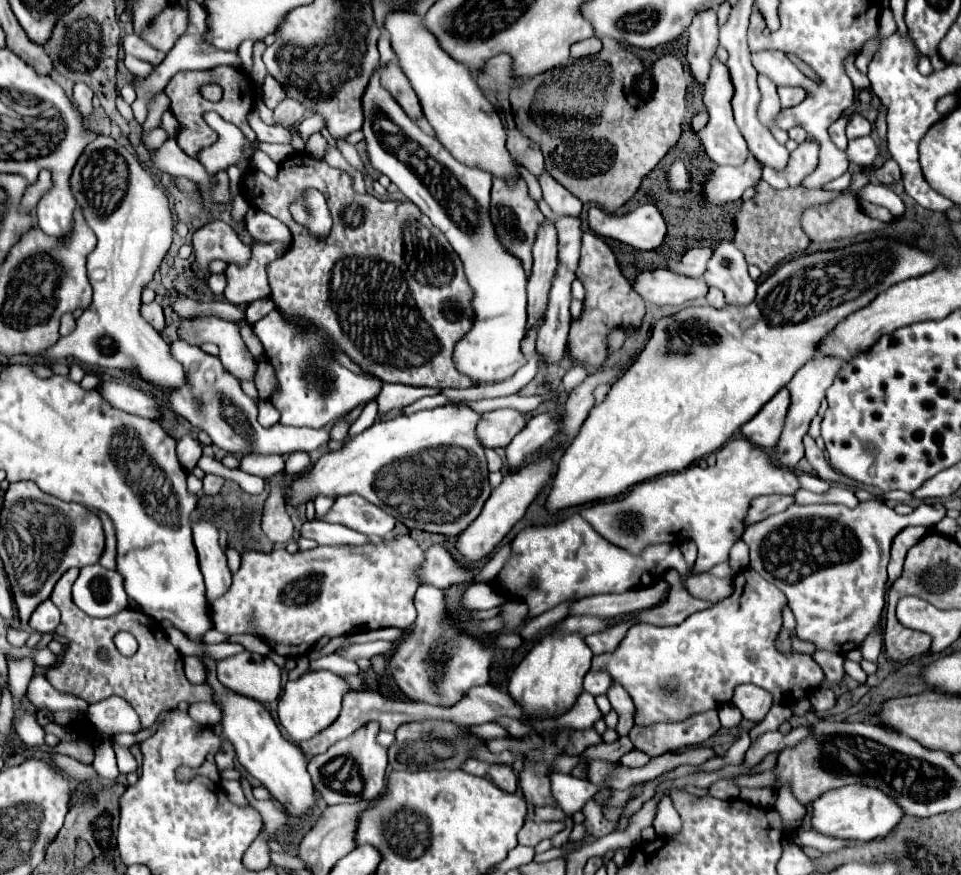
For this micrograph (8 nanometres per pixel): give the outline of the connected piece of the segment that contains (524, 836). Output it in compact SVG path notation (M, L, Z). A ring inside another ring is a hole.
M527 821L521 831L517 833L517 841L519 845L529 845L535 847L539 841L553 837L555 833L563 831L565 823L563 821L549 821L549 823L535 823L535 821Z

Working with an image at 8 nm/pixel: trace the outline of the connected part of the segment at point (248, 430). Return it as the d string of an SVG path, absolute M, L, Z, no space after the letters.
M173 341L171 351L173 351L173 357L177 361L181 361L183 371L187 375L187 383L179 389L161 387L157 383L149 383L149 385L159 389L167 397L171 409L177 415L185 417L193 427L205 431L217 447L221 447L223 451L233 453L233 455L247 455L247 453L285 455L285 453L295 453L295 451L313 451L329 441L329 433L335 423L339 423L339 421L349 423L349 425L355 423L365 407L365 405L361 405L361 407L349 411L349 415L343 415L341 419L335 419L333 423L329 423L321 429L285 427L285 431L269 431L269 429L261 427L257 421L257 403L259 401L247 397L241 391L239 381L229 371L225 371L219 357L211 357L211 355L203 353L199 347L187 345L185 341Z

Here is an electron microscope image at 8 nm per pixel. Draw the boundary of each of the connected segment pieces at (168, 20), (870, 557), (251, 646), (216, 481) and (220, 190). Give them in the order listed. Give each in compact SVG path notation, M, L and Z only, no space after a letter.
M171 5L159 13L149 29L145 31L143 39L159 49L159 51L169 51L175 41L187 31L189 25L189 13L181 5Z
M863 501L855 509L845 505L791 505L783 513L749 525L743 533L743 541L749 545L749 567L785 593L787 605L797 621L795 635L821 651L849 653L859 649L867 635L881 629L889 547L893 537L911 525L933 527L943 517L945 507L941 503L923 503L909 515L897 515L881 501Z
M249 634L232 635L227 642L240 643L246 650L263 656L267 656L272 650L266 641Z
M205 475L205 479L203 479L203 493L205 495L217 495L221 491L223 483L225 483L225 479L219 477L219 475Z
M227 171L217 173L219 183L213 187L213 201L215 203L229 203L229 177Z

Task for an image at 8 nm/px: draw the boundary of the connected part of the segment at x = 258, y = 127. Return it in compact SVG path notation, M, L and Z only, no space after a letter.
M257 109L249 115L249 125L257 133L257 141L265 141L265 143L289 143L289 139L291 139L289 129L285 129L281 125L265 125L259 119L259 115L257 115Z

